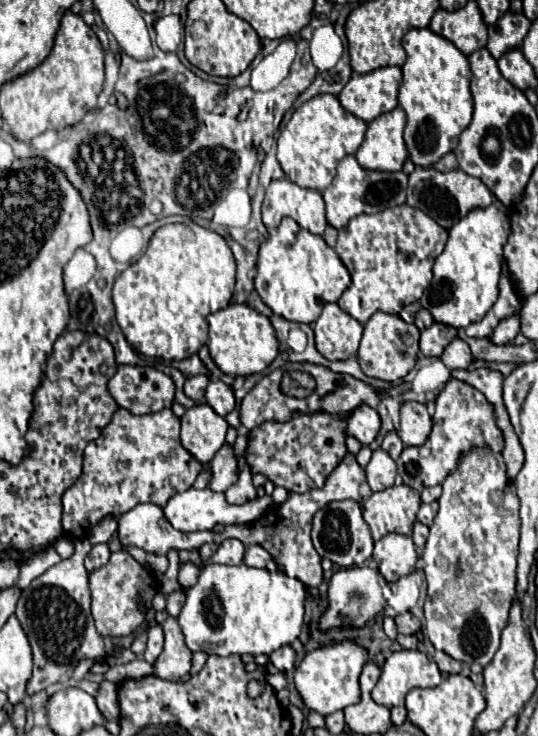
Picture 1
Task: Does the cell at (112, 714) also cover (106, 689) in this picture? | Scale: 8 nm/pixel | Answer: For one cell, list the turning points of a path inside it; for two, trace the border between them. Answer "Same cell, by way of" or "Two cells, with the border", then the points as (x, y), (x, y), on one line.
Same cell, by way of (108, 702)

